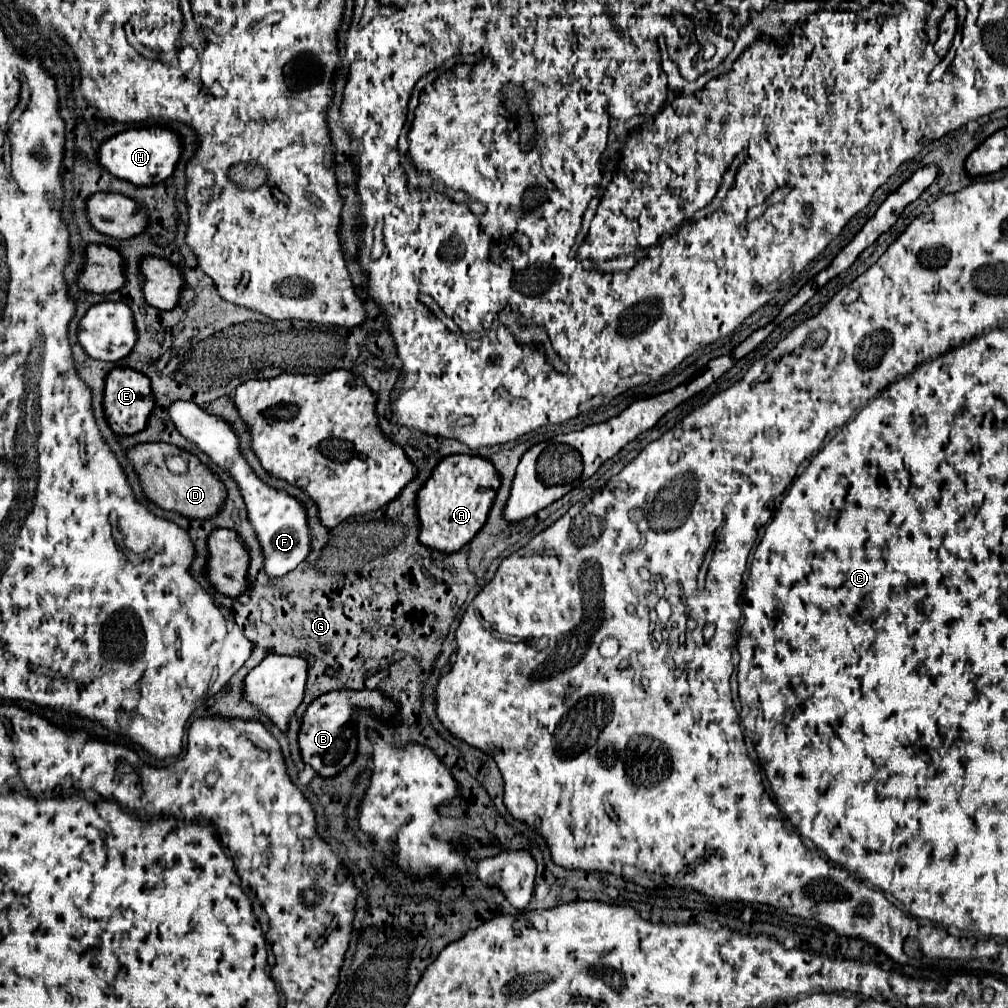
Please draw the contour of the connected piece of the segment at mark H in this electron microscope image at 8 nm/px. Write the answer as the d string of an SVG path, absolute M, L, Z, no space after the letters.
M142 127L142 129L128 129L100 147L100 165L108 169L114 177L126 179L132 185L156 185L174 175L178 159L182 155L182 141L174 129L168 127Z

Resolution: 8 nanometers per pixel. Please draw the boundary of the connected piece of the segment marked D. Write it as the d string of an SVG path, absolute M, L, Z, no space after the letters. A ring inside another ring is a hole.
M144 443L144 445L136 445L134 449L128 451L128 459L134 463L134 469L140 475L140 483L146 491L146 495L162 509L166 511L176 511L184 517L190 519L208 519L214 517L220 511L220 505L224 505L224 497L226 497L226 487L224 483L218 479L218 475L214 475L212 469L208 469L204 463L200 467L198 457L190 455L188 451L182 451L176 445L170 443ZM170 455L182 455L188 459L188 471L182 475L174 475L168 471L166 467L166 457Z

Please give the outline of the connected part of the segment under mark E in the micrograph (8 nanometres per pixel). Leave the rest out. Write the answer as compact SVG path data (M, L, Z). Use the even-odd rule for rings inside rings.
M116 367L108 377L106 377L106 393L104 393L104 411L108 417L110 427L120 433L120 435L134 435L144 429L148 423L148 417L152 415L152 409L156 407L156 399L152 397L152 387L148 377L140 371Z

